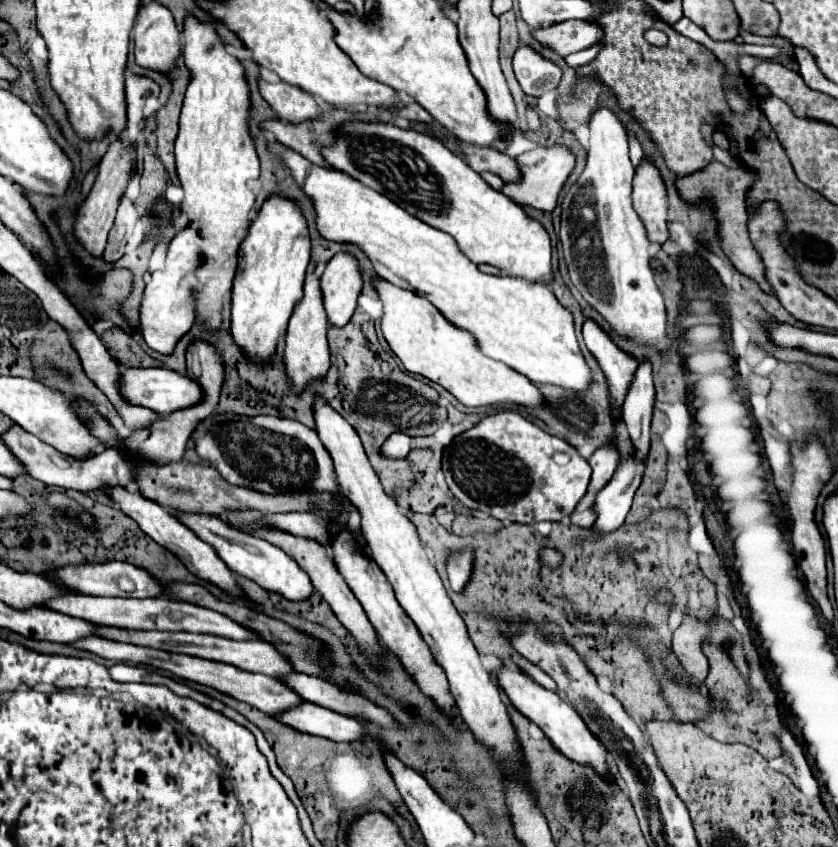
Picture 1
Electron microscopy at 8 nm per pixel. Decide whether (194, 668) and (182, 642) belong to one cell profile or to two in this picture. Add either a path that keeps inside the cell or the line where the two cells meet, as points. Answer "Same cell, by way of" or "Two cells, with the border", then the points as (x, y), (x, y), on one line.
Two cells, with the border (128, 643), (190, 657), (199, 657), (208, 661), (219, 661), (220, 663), (238, 666), (238, 669), (244, 669), (244, 671), (249, 672)

